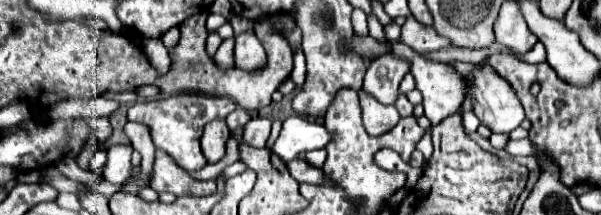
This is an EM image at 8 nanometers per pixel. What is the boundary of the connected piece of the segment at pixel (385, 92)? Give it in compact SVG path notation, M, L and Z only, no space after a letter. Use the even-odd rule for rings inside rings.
M386 54L384 58L376 58L364 76L364 90L374 98L386 104L394 104L398 94L398 84L402 76L410 70L410 62L396 54Z

